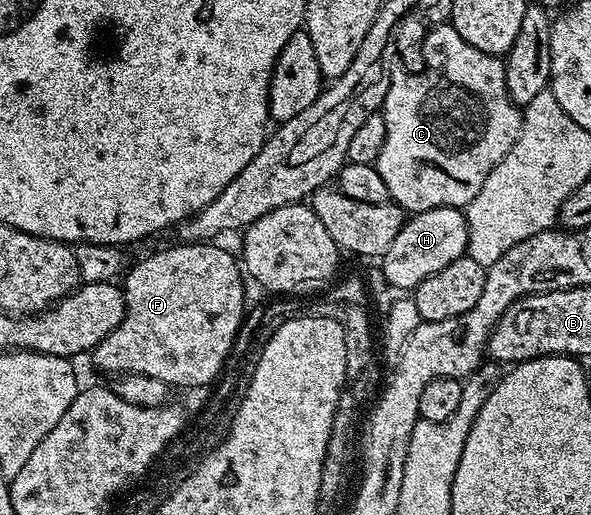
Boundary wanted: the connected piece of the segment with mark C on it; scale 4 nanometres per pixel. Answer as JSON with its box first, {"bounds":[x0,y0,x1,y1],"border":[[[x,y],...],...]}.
{"bounds":[375,22,524,214],"border":[[[445,22],[435,25],[431,31],[432,33],[424,40],[424,69],[421,72],[410,72],[402,75],[399,73],[393,77],[390,90],[386,90],[382,109],[386,138],[382,142],[382,150],[375,162],[378,174],[382,174],[382,182],[386,182],[389,197],[408,214],[425,212],[435,208],[459,208],[461,210],[467,208],[468,203],[474,198],[474,194],[478,194],[478,190],[482,190],[482,182],[486,182],[486,174],[490,174],[490,170],[494,170],[494,166],[498,166],[498,162],[502,162],[502,158],[506,158],[510,146],[514,146],[514,142],[524,125],[521,105],[515,104],[506,90],[504,60],[470,46],[470,42],[466,42],[466,38],[462,38],[462,34],[458,34],[458,30],[454,30],[451,23]]]}

